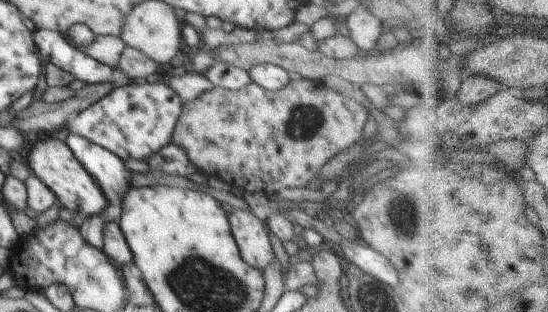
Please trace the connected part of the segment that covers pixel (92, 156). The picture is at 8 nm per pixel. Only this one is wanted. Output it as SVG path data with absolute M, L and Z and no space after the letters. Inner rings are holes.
M69 134L65 144L77 157L79 164L93 176L108 201L112 191L118 193L120 201L125 198L127 190L131 190L132 171L124 161L109 150L75 134Z

